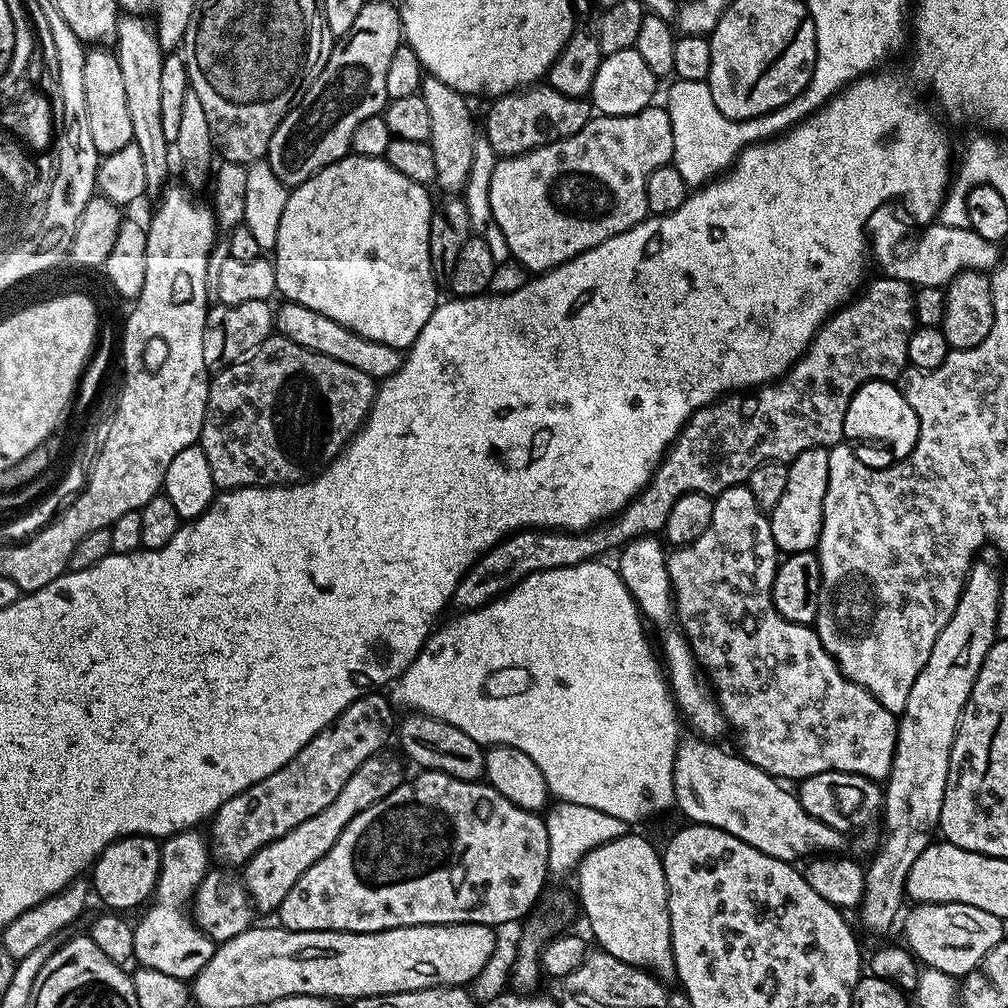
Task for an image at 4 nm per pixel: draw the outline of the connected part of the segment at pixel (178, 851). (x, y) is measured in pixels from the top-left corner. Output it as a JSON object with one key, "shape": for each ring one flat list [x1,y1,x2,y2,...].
{"shape":[[196,830,179,832,167,837,160,844,160,877,156,883,154,899,143,909,144,917,138,922,135,921,134,924,135,963,141,968,159,970,161,974,170,974,170,978,178,978,185,982,191,981,203,970,218,947,217,941,211,940,186,911,186,906,193,903,198,886,204,881,204,875,210,870,210,844,198,833,199,831]]}

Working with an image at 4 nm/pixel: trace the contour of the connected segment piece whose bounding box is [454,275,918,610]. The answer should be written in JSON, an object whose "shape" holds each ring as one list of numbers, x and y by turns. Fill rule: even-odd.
{"shape":[[885,275,883,279,874,281,872,285,869,283,862,294,832,313,816,332,815,338,808,343,808,349,800,355,800,359,779,380,757,387,754,392,756,397,748,394,743,400,740,397,743,395,732,394,717,403,709,404,707,408,698,409,686,421,675,442,664,453,664,459,652,475,652,481,620,511,618,518,598,524,587,532,521,530,505,536,499,544,484,553,460,579,454,597,455,607,458,606,457,609,460,610,481,608,488,601,509,592,515,584,522,582,530,574,574,566,584,560,594,560,603,557,603,552,616,547,619,549,630,540,663,533,666,518,670,518,670,510,680,496,697,492,715,498,730,486,745,483,753,470,765,464,767,460,790,462,795,456,811,448,829,449,841,443,845,439,843,418,846,417,847,406,858,388,871,380,899,381,909,367,910,338,913,330,918,327,916,293,913,285,896,280,893,276]]}

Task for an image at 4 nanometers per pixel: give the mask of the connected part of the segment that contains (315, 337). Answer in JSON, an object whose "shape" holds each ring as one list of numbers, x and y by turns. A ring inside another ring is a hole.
{"shape":[[293,300,281,303,281,305,281,308,277,307,274,312,274,328,279,335,290,338,290,342,298,342,298,346,306,346,306,350,326,354,326,358,338,358,338,362,346,362,346,366,354,366,354,370,362,370,362,374,366,374,377,382,384,380,387,376,393,376,400,369,401,349,386,346,386,342,374,342,362,338,362,334,354,334,354,330,334,322,334,318,326,318,326,314,318,314,318,310,310,310,310,306,302,306]]}

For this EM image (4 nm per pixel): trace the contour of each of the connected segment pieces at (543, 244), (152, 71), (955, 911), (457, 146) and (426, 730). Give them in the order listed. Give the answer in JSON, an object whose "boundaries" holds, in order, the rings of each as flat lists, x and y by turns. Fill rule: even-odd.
{"boundaries":[[[649,106,647,108,643,108,642,110,638,110,638,114,626,114,625,116,602,116,596,114,593,115,590,122,586,122,586,126,582,126,582,130,578,130,578,134,570,134,570,138,562,138,558,142,550,142,546,146,535,148,534,150,530,150,521,156,506,156,497,159,496,165,494,166,494,175,490,178,490,210,492,211,492,223,498,226,498,230,502,230,502,238,506,238,506,246,510,246,512,260,523,266,525,272,529,274,549,272,551,268,562,266,562,262,566,262,570,258,574,258,578,254,582,254,586,250,590,250,594,246,598,246,598,242,606,242,606,238,614,238,614,234,622,234,624,230,630,230,634,226,638,226,638,222,642,222,647,216,650,215,648,207,646,206,646,178,650,174,654,174,654,170,658,170,658,166,669,163,672,158,672,151,674,150,674,130,670,130,670,114,668,113,667,107,656,107,657,106]],[[140,14,121,15,119,22,116,23,114,51,118,58,118,66,122,70,122,83,126,89,128,113,134,129,132,138,138,150,142,150,142,162,146,169,146,189,149,193,156,194,169,183,170,142,164,137,162,130,162,62,165,53,156,37,155,27,144,20,147,19]],[[917,903,912,907,902,922,909,951,923,965,957,978,972,972,1006,934,1005,923,997,915,976,906,966,906,965,903]],[[425,75,418,95,422,98,422,102,426,102,430,113,428,143,434,150,434,162,437,166,435,187,440,187,441,193,444,194,463,193,470,174,470,166,474,162,474,146,478,137,477,123,475,126,472,122,472,112,468,109,469,101,463,92,454,90,454,86,446,86,446,82,430,75]],[[408,714,404,721,399,721,400,748,409,761,413,760,420,770,450,774,454,778,479,781,484,775,485,749,470,734,462,734,458,726,450,726,450,722,436,720,433,716,423,714]]]}

